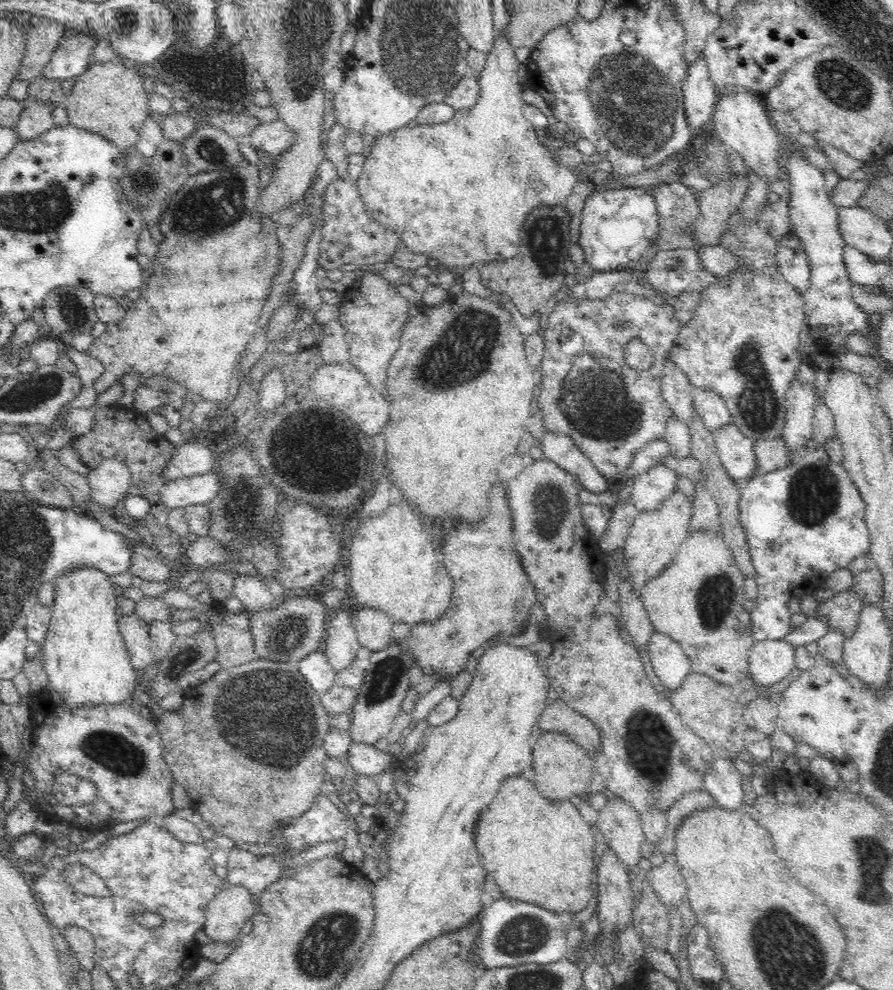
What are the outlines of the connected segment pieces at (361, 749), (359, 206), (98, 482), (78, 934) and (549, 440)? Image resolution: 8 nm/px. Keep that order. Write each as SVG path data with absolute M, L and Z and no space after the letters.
M352 742L345 756L356 773L377 778L394 760L387 750L380 751L365 742Z
M334 180L325 190L322 208L322 241L319 242L320 257L318 266L332 270L343 264L355 264L358 268L364 264L391 261L401 242L399 234L382 226L366 208L354 180Z
M116 457L102 460L87 477L93 502L101 511L111 512L129 494L131 472Z
M76 925L66 927L62 932L72 952L76 967L84 968L91 972L95 965L94 937L84 928Z
M545 432L541 441L541 456L556 462L569 472L579 484L592 494L608 491L608 480L600 474L595 464L574 443L574 438L565 434Z

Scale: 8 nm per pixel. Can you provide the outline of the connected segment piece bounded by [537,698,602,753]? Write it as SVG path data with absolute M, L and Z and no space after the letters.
M562 699L548 702L537 727L547 732L558 732L579 744L589 753L598 752L602 746L601 733L588 717L570 708Z

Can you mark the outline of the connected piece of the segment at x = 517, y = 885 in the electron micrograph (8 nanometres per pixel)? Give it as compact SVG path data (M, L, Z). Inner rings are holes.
M522 775L510 776L502 782L500 792L492 800L492 804L480 814L482 820L478 820L476 826L476 846L480 864L494 878L503 897L524 901L554 914L567 915L584 910L592 898L593 891L590 885L593 879L592 870L596 864L596 840L592 827L580 816L580 812L569 799L564 799L562 804L564 810L558 810L554 802L542 798L536 790L534 780L525 779ZM560 812L564 812L564 822L560 822L558 828L558 822L554 822L554 818L560 818ZM576 820L580 820L580 828L570 828Z

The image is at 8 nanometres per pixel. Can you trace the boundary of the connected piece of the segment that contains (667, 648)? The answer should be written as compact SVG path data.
M654 632L648 642L648 654L654 672L665 688L676 690L690 674L691 661L672 636Z

